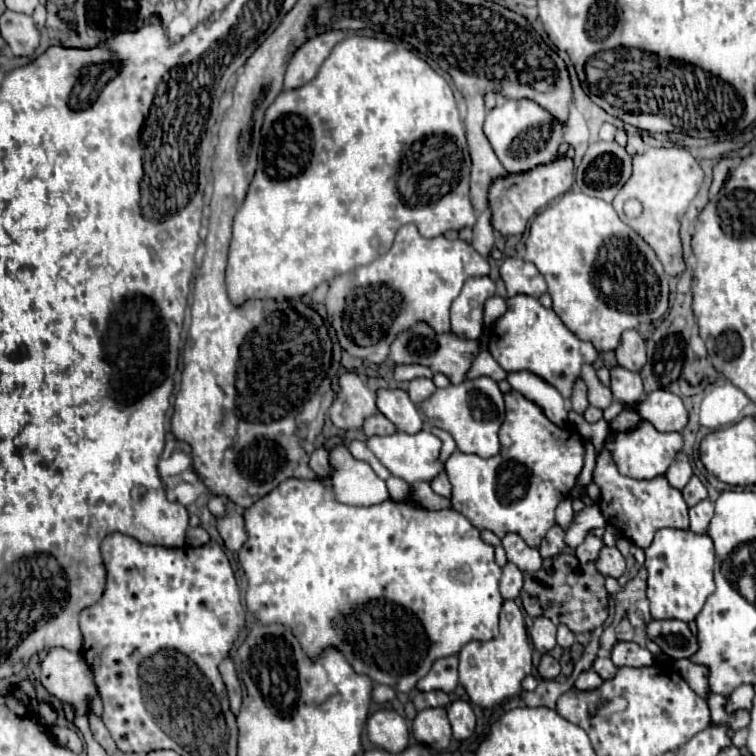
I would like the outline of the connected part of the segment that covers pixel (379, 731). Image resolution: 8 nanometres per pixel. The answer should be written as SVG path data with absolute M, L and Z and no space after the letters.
M377 710L367 720L369 740L387 752L401 752L409 742L409 728L401 714L395 710Z

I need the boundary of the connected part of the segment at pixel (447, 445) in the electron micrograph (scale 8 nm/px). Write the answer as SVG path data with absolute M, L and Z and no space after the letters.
M431 426L431 432L433 432L433 434L437 434L437 436L443 440L443 454L441 454L441 458L449 458L449 456L451 456L451 452L457 448L457 446L455 446L455 442L453 442L453 438L451 438L447 432L437 430L437 428L433 428L433 426Z

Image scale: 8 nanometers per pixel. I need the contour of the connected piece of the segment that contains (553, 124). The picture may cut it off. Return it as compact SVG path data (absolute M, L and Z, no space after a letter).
M507 100L503 106L493 108L485 118L485 136L491 142L497 158L509 174L533 170L555 158L565 126L559 124L547 110L531 100Z

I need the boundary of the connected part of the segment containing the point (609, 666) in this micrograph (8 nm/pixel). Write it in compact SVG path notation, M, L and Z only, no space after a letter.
M597 658L597 660L593 662L593 670L595 670L603 680L611 680L611 678L615 676L615 672L617 672L615 664L611 662L611 658Z

